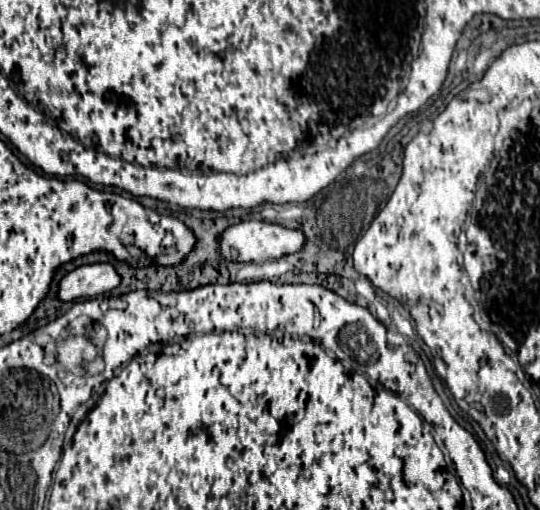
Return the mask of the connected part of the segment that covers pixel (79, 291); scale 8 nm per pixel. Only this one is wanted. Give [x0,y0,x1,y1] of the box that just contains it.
[58,262,120,302]

